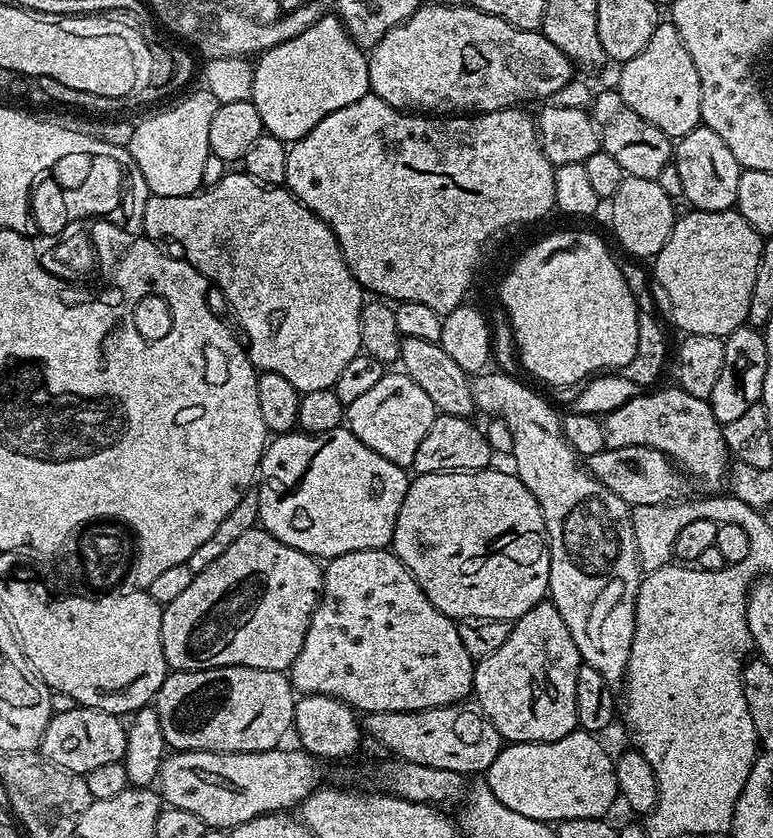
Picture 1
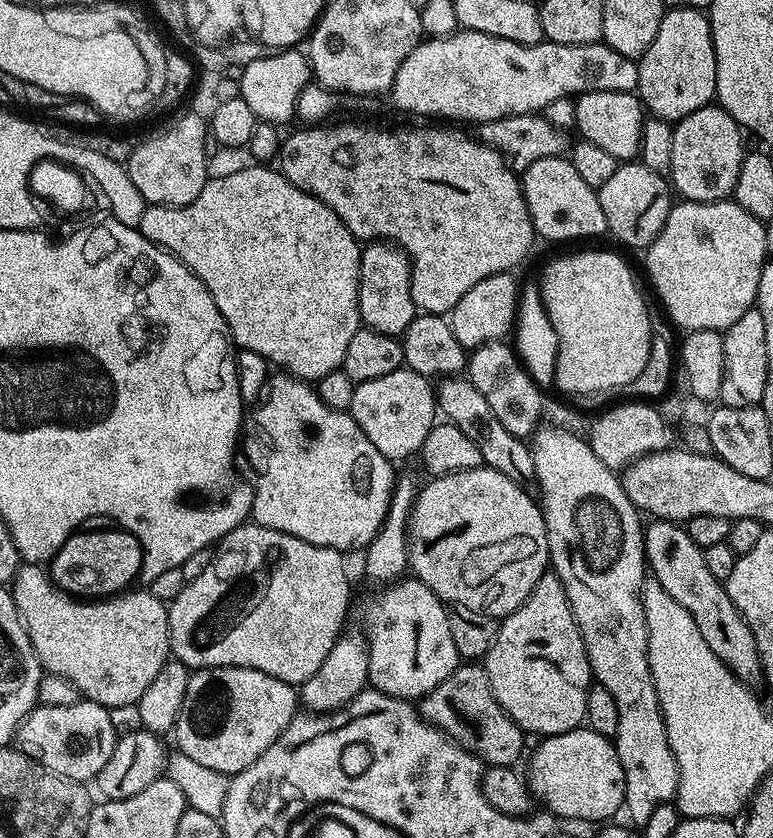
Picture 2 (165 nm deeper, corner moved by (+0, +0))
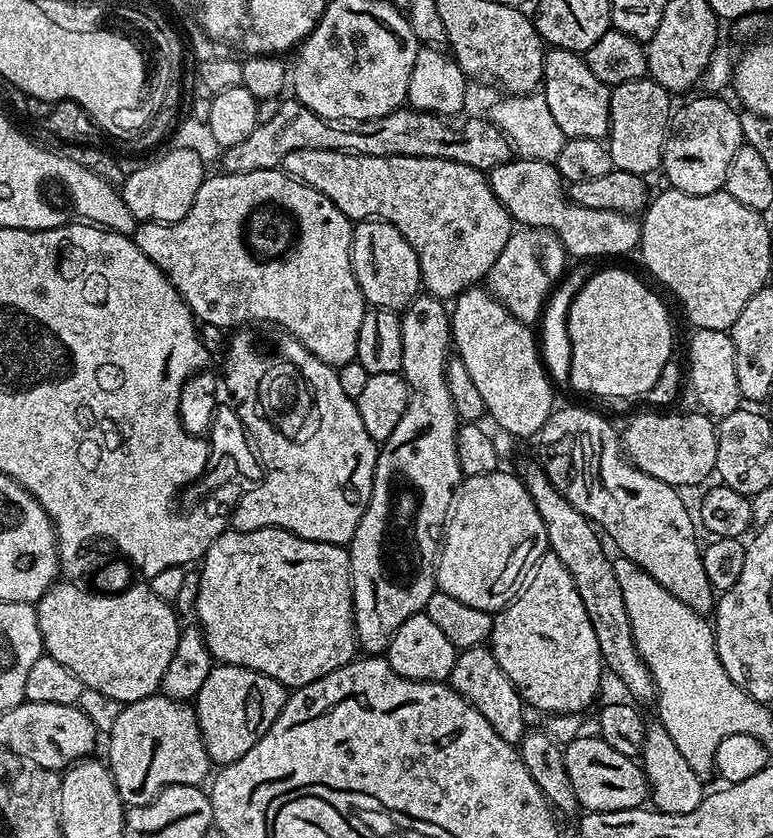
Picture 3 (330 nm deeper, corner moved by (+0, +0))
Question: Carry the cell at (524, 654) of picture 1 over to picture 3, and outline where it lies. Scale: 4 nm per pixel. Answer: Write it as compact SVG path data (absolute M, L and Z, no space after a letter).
M545 554L536 563L523 587L495 613L490 647L494 658L498 658L498 666L506 670L506 678L514 682L525 705L532 707L533 704L543 714L583 713L583 708L590 707L592 699L599 694L600 679L606 676L598 638L594 626L590 626L590 614L586 614L586 606L578 595L578 586L574 586L570 570L551 554Z

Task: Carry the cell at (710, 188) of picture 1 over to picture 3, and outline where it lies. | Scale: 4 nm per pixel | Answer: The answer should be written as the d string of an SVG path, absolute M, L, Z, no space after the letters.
M703 94L697 100L684 104L672 113L672 123L664 143L662 171L667 183L679 192L701 196L723 189L726 170L744 143L740 112L732 109L719 95Z

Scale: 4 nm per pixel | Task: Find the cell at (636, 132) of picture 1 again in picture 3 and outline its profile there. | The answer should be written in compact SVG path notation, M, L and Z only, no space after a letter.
M549 47L544 54L542 93L551 115L558 122L562 134L569 140L594 138L604 140L610 126L610 94L612 88L603 84L590 70L579 52Z

